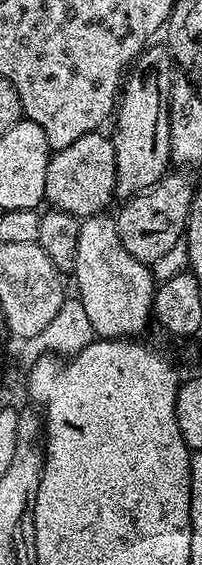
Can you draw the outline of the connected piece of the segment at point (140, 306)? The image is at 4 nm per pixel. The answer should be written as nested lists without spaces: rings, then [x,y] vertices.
[[[111,215],[90,216],[80,221],[78,258],[71,275],[76,276],[78,298],[94,326],[97,337],[106,340],[136,338],[154,316],[158,281],[145,261],[134,258],[118,238],[118,226]]]

